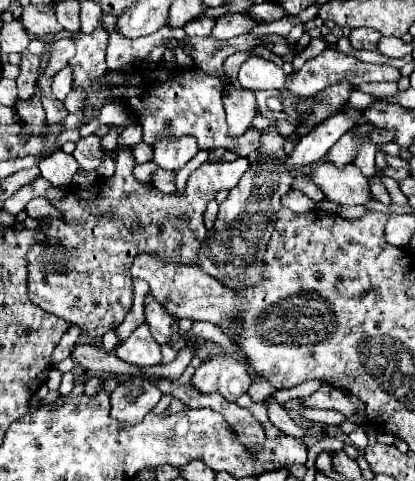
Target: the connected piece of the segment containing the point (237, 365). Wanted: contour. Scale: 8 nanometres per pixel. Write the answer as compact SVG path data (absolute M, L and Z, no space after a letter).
M215 354L197 368L191 384L203 394L219 392L229 402L235 402L247 392L251 378L237 354Z

